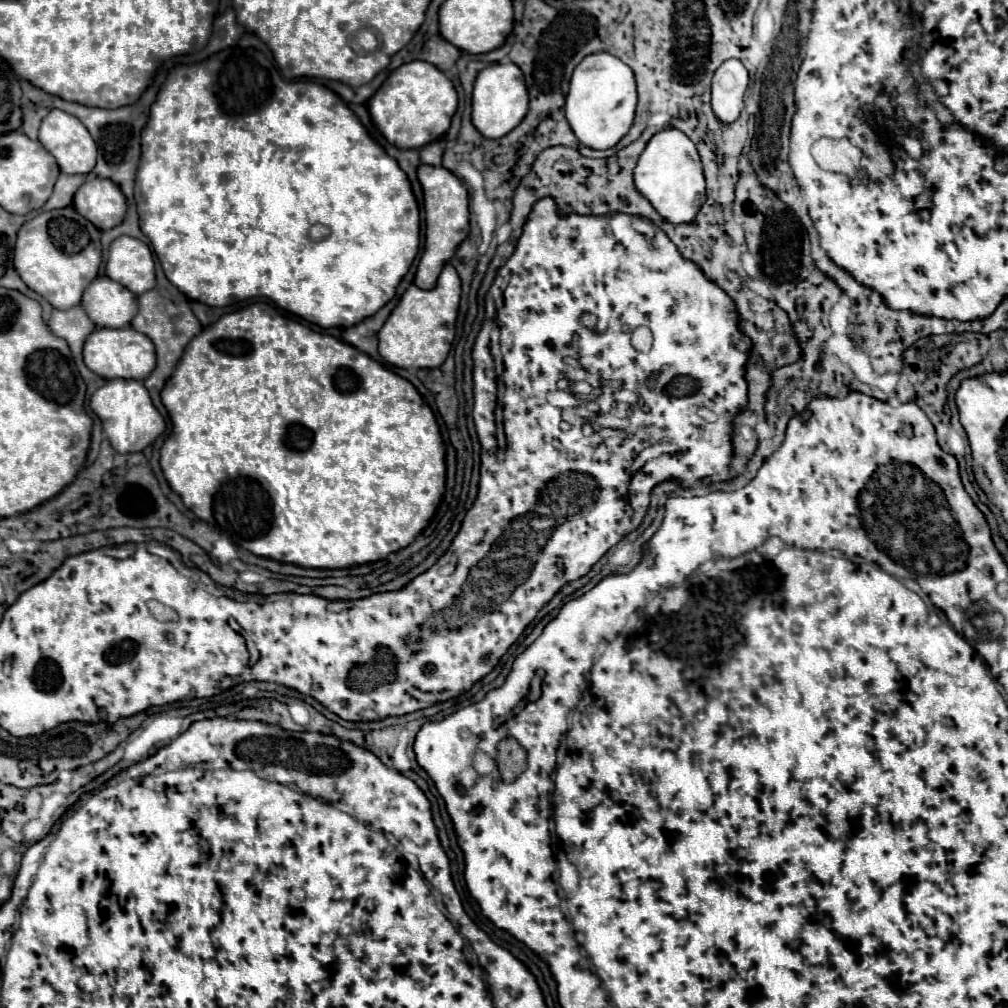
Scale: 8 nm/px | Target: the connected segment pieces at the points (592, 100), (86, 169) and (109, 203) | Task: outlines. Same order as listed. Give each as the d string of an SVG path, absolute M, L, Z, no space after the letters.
M595 52L575 68L569 94L565 99L565 117L577 140L593 150L613 148L631 128L637 106L637 84L633 70L617 56Z
M51 110L39 128L39 142L51 152L65 174L89 174L95 168L97 162L97 144L91 138L89 130L83 126L83 122L63 110Z
M91 178L75 194L73 206L81 216L87 216L99 230L115 228L123 222L127 202L121 188L113 180Z

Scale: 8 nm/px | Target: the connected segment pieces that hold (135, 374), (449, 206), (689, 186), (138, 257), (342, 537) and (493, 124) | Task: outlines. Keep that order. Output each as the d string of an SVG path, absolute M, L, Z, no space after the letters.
M97 328L95 332L91 332L91 336L85 342L83 358L87 368L103 378L145 380L155 368L155 346L145 334L133 328L119 328L119 330Z
M421 164L417 170L417 178L423 186L425 194L425 220L427 220L427 232L425 232L425 252L421 256L421 262L417 266L415 274L415 286L423 290L431 290L443 270L443 266L451 260L459 244L469 234L469 192L463 186L463 182L449 172L443 166L427 166Z
M663 130L655 134L643 150L641 162L633 172L635 188L651 202L651 206L671 224L687 224L695 218L705 200L703 168L695 144L679 130Z
M119 236L113 240L107 260L107 276L135 294L155 288L155 262L151 248L139 238Z
M257 302L243 310L225 314L215 326L207 326L197 334L187 344L175 374L165 384L161 400L173 422L173 434L161 448L161 468L169 486L197 518L205 520L219 534L257 556L303 568L349 568L377 562L415 540L415 536L429 524L445 492L445 446L435 414L423 402L417 388L355 346L330 335L315 334L309 326L281 314L267 302Z
M501 62L483 68L477 74L473 90L473 124L485 138L501 138L511 132L529 110L529 92L523 80L523 72L513 62Z

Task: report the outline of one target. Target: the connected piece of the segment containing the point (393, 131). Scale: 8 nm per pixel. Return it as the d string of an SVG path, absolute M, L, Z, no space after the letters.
M409 62L391 72L391 76L383 82L383 86L375 92L375 96L369 100L369 112L375 122L375 126L383 132L383 136L397 148L421 148L429 142L439 140L451 126L451 118L457 112L457 92L453 88L453 82L437 70L429 62Z

